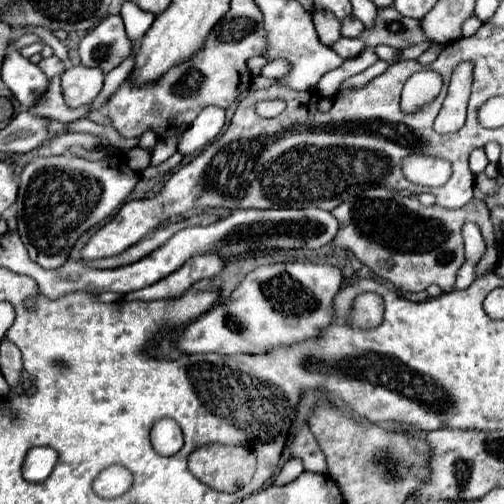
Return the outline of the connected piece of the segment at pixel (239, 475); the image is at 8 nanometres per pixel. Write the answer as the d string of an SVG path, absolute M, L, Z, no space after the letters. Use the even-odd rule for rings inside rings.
M203 444L189 456L189 470L215 490L235 492L251 480L255 454L245 446Z

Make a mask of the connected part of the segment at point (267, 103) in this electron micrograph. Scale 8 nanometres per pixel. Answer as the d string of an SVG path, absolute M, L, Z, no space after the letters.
M263 100L257 104L257 114L261 118L275 118L285 110L285 100Z

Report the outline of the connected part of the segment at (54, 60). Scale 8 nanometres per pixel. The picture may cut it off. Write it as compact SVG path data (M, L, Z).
M51 56L51 58L43 58L43 60L39 62L39 68L41 68L49 78L53 78L55 74L61 74L61 72L63 72L63 62L61 62L57 56Z

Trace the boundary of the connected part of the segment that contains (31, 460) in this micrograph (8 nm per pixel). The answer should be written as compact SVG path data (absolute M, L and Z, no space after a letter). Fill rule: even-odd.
M49 446L31 448L23 462L23 478L29 482L43 482L55 468L57 452Z

